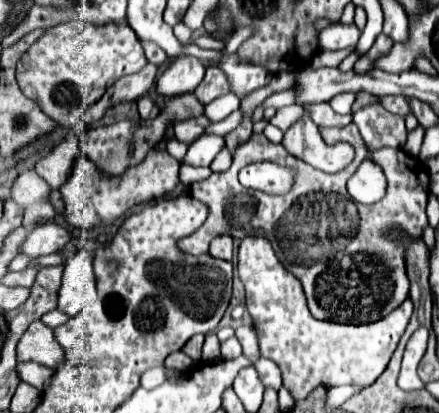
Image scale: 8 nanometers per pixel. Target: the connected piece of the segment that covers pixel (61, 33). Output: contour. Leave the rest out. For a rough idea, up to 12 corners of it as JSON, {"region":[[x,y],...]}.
{"region":[[70,22],[16,68],[58,122],[146,62],[126,24]]}

